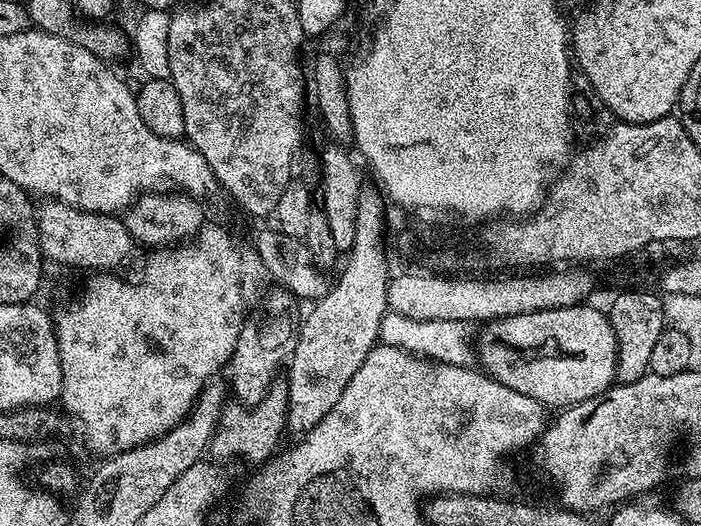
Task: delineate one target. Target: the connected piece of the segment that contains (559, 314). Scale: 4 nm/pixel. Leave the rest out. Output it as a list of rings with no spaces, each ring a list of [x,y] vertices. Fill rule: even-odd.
[[[581,302],[565,308],[547,308],[537,312],[523,312],[485,323],[480,337],[475,337],[474,352],[492,379],[518,390],[543,404],[545,409],[563,410],[586,398],[599,398],[613,387],[616,374],[616,335],[603,311]]]

